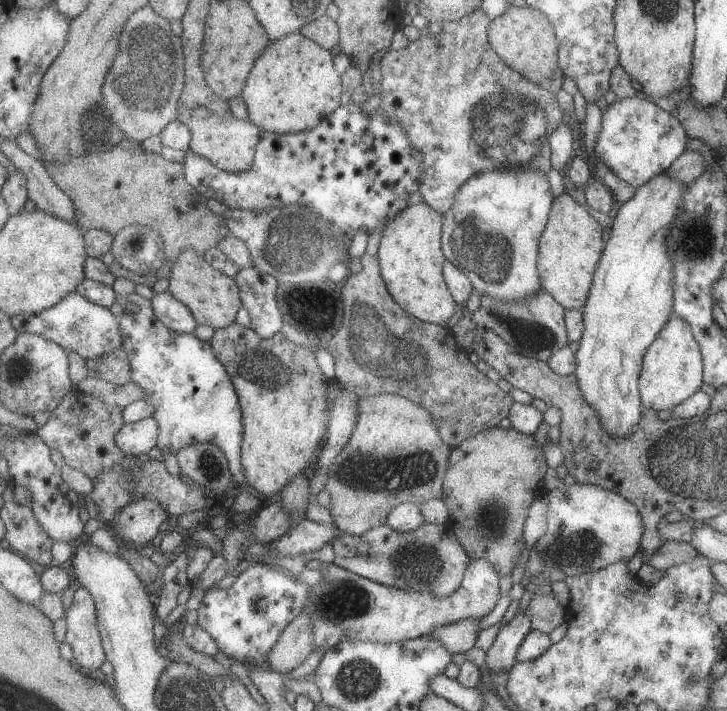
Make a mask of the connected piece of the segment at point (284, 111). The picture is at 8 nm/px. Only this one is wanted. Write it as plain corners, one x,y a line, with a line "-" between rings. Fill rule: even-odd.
297,31
268,44
249,75
243,96
251,121
263,131
285,134
317,128
341,106
343,92
342,75
333,64
333,54

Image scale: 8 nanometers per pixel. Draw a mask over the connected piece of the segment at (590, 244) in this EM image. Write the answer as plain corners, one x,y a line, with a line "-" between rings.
560,193
555,199
540,244
538,267
542,288
548,290
564,310
581,310
587,302
592,278
604,248
603,230
599,223
587,214
584,206
577,204
567,193

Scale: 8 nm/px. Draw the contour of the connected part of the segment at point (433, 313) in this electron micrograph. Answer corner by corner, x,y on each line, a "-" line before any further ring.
425,200
409,205
394,223
389,223
386,226
380,244
379,256
382,275
393,298
409,314
416,316
419,320
447,327
445,324
455,314
457,302
444,277
444,264
447,258
442,248
441,230
443,230
442,214
431,208

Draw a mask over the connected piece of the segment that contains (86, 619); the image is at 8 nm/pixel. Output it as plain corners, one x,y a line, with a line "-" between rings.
80,586
73,604
65,616
67,634
65,640
74,648
75,664
89,673
102,670
107,662
104,640
98,624
96,600
88,588

